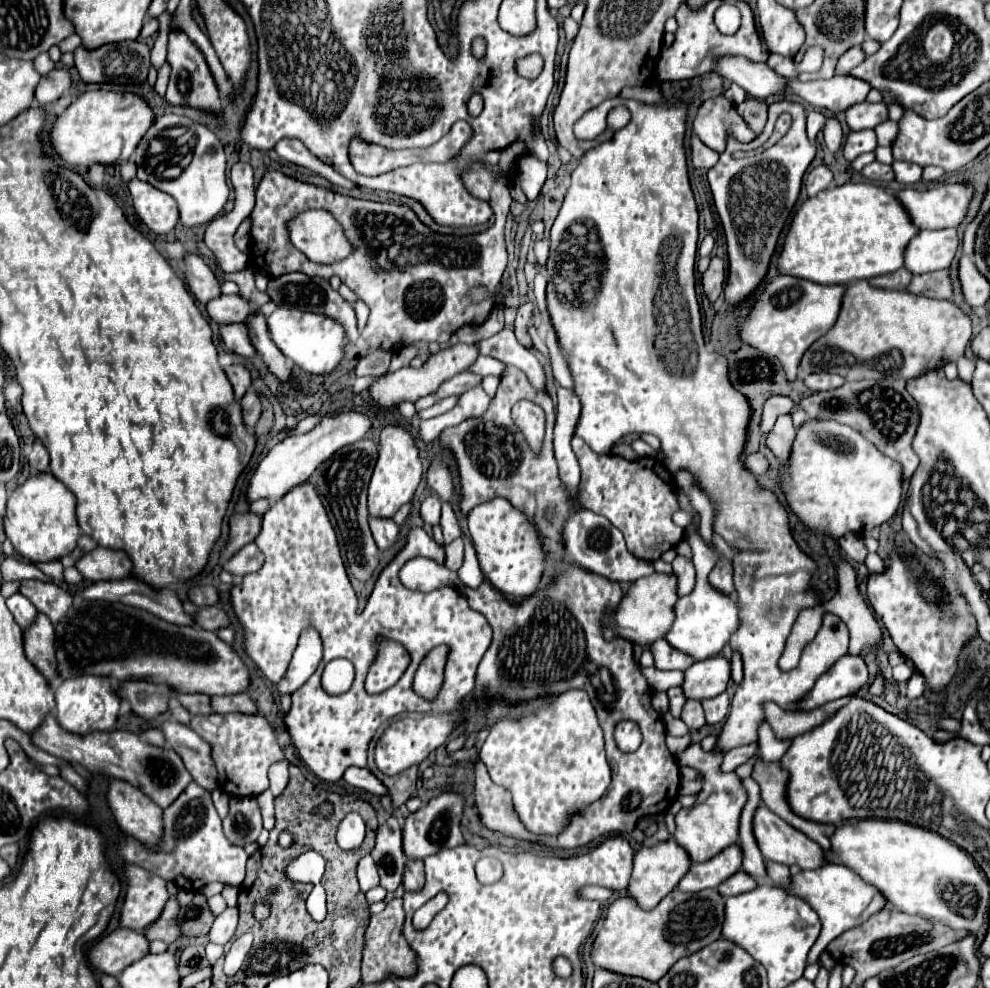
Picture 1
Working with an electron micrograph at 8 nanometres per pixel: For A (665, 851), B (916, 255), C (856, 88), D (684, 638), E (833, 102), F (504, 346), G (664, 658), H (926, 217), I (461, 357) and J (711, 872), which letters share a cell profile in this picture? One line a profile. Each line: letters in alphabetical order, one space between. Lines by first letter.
A
B
C E
D
F
G
H
I
J

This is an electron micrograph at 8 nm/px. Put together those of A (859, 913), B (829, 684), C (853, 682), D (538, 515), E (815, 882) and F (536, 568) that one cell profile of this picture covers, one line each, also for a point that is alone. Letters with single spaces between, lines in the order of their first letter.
A E
B C
D
F

